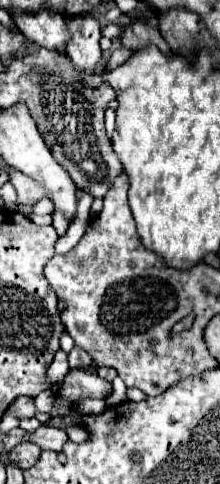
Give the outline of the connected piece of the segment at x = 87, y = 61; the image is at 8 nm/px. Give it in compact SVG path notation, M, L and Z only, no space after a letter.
M92 16L66 18L72 40L66 44L66 56L78 72L92 72L102 56L100 50L100 24Z

